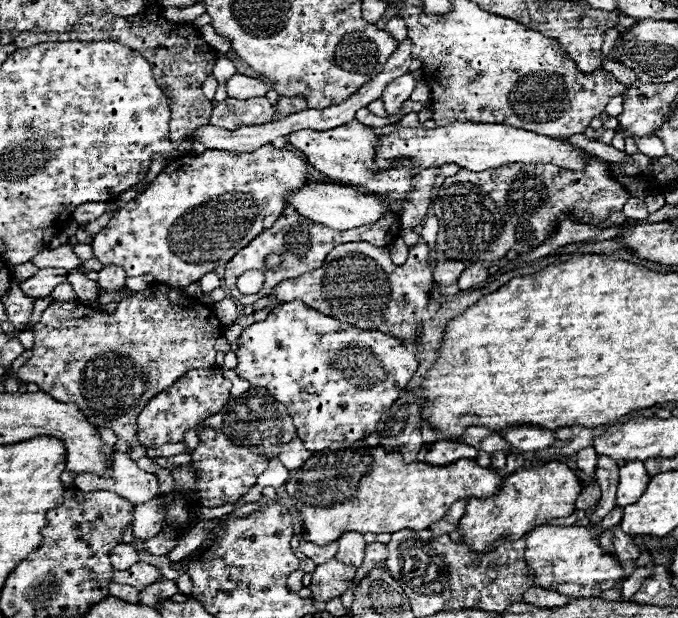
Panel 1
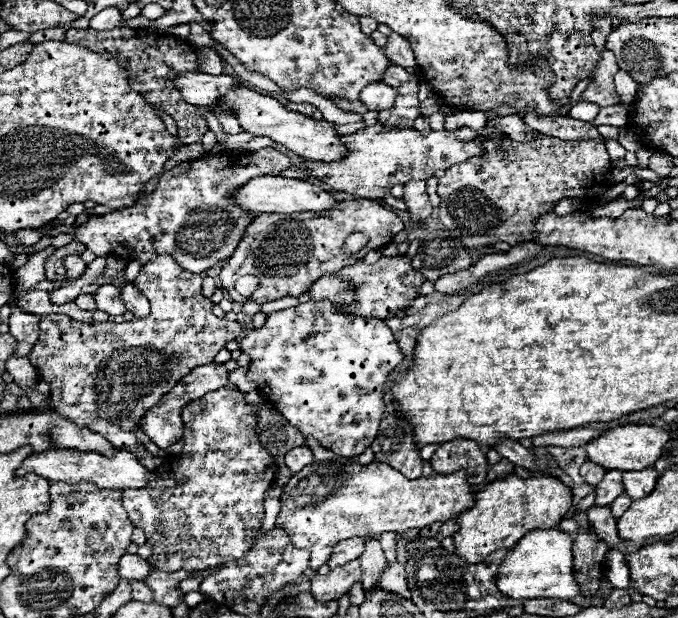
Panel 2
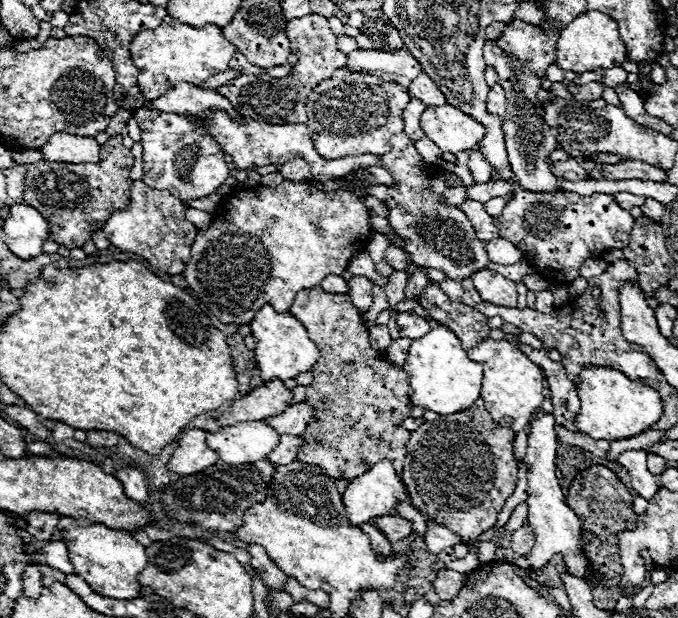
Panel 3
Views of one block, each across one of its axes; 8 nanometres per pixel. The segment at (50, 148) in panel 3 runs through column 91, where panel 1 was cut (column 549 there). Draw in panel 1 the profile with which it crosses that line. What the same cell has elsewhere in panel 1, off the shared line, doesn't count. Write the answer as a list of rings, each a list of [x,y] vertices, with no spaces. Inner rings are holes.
[[[454,122],[450,126],[438,126],[432,130],[424,126],[402,128],[388,136],[380,136],[380,158],[376,158],[376,168],[384,170],[384,166],[392,166],[392,158],[412,158],[416,172],[452,162],[468,170],[500,168],[514,162],[532,162],[532,164],[544,162],[544,164],[562,166],[566,170],[582,172],[590,162],[590,158],[584,156],[582,148],[576,148],[562,138],[550,138],[504,124],[476,124],[476,122]]]

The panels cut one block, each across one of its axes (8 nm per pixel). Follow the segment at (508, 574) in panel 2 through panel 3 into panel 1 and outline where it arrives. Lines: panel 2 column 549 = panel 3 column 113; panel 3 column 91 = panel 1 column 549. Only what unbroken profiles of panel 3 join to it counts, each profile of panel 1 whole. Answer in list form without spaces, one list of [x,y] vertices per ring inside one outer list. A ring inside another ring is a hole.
[[[536,526],[528,534],[526,558],[536,584],[552,588],[568,598],[600,596],[626,578],[624,566],[602,550],[596,532],[590,526]]]

